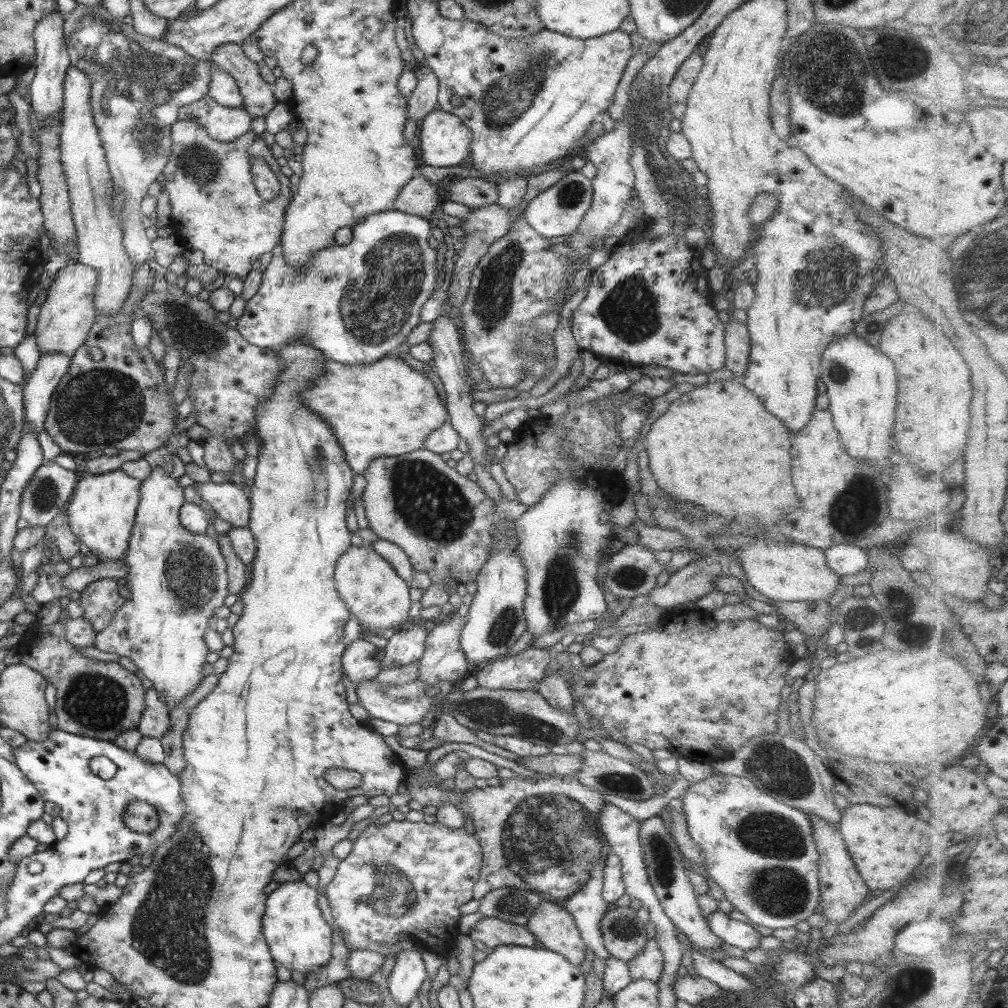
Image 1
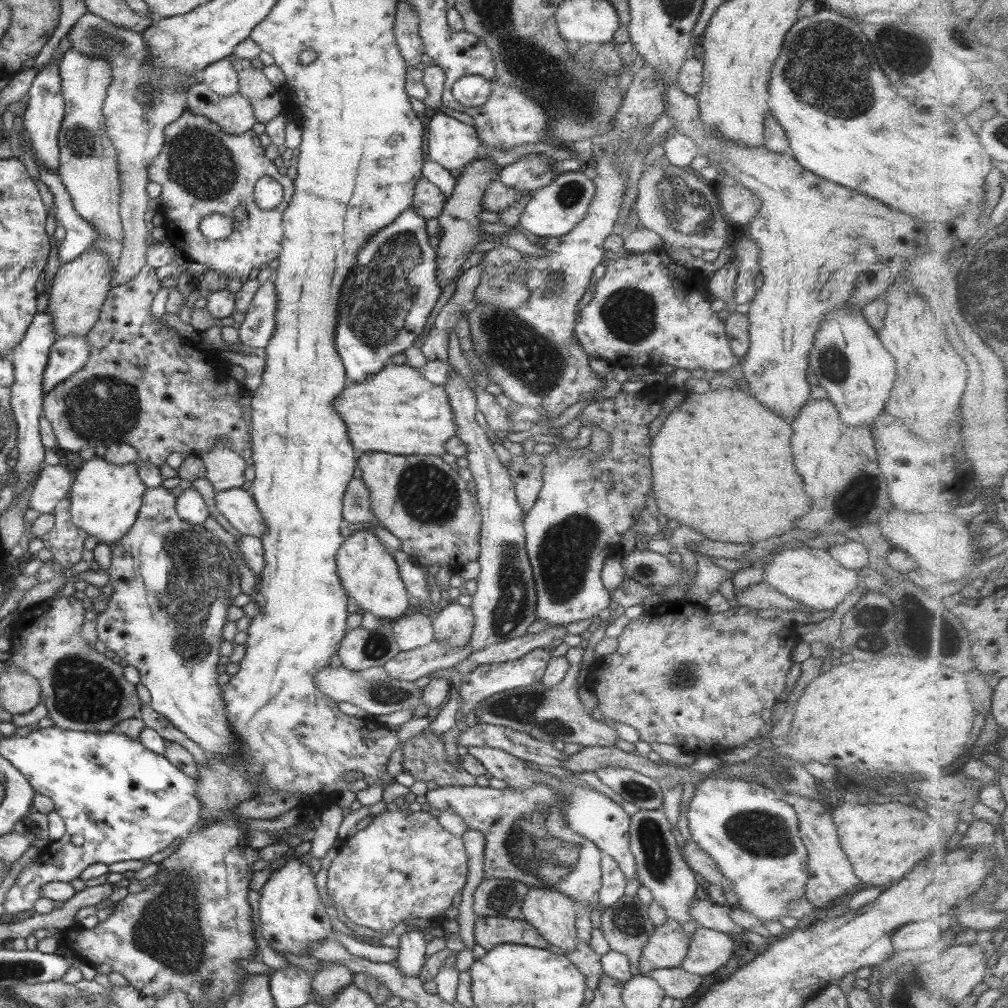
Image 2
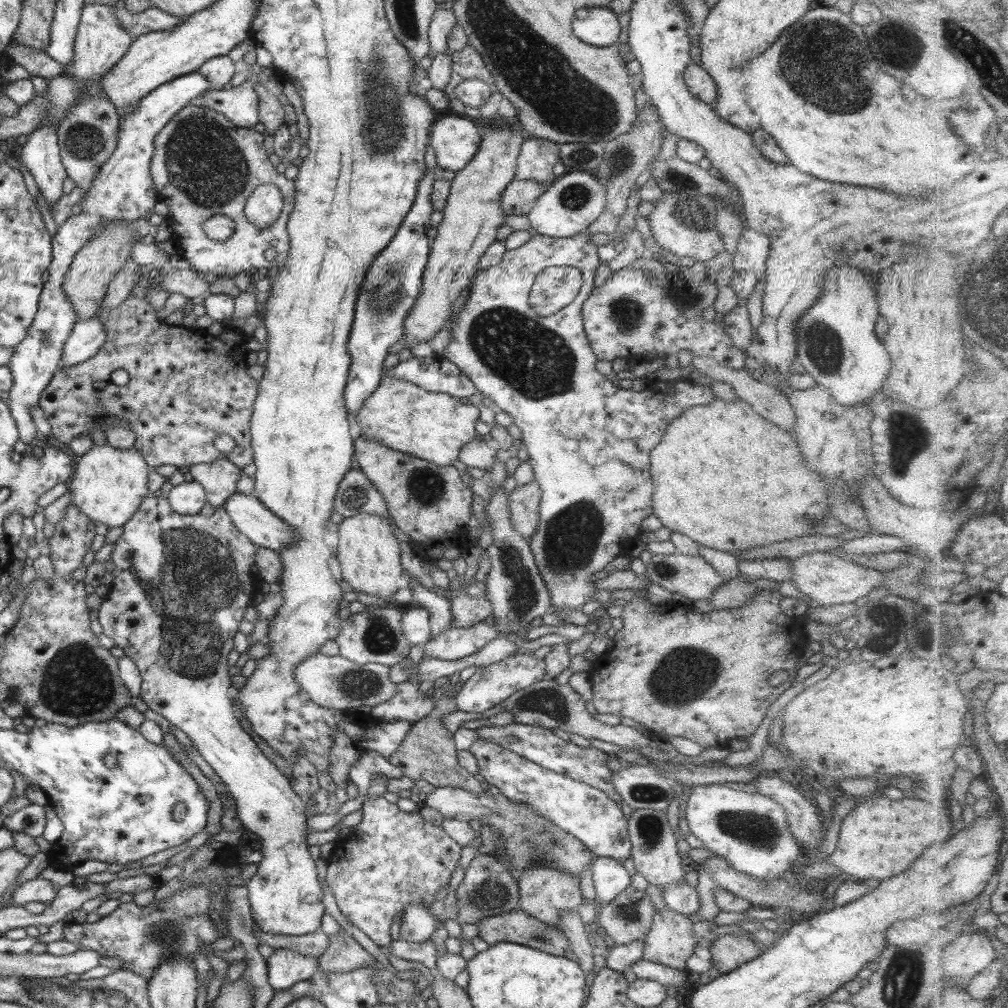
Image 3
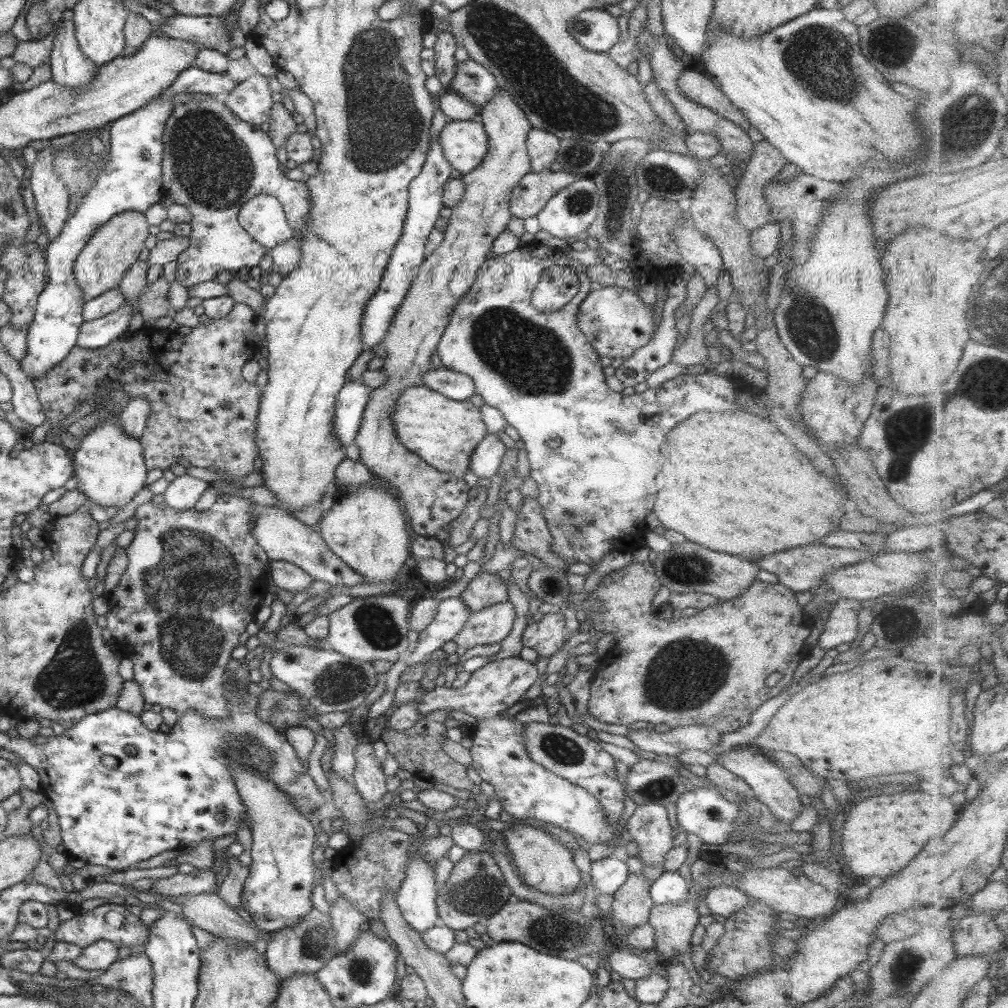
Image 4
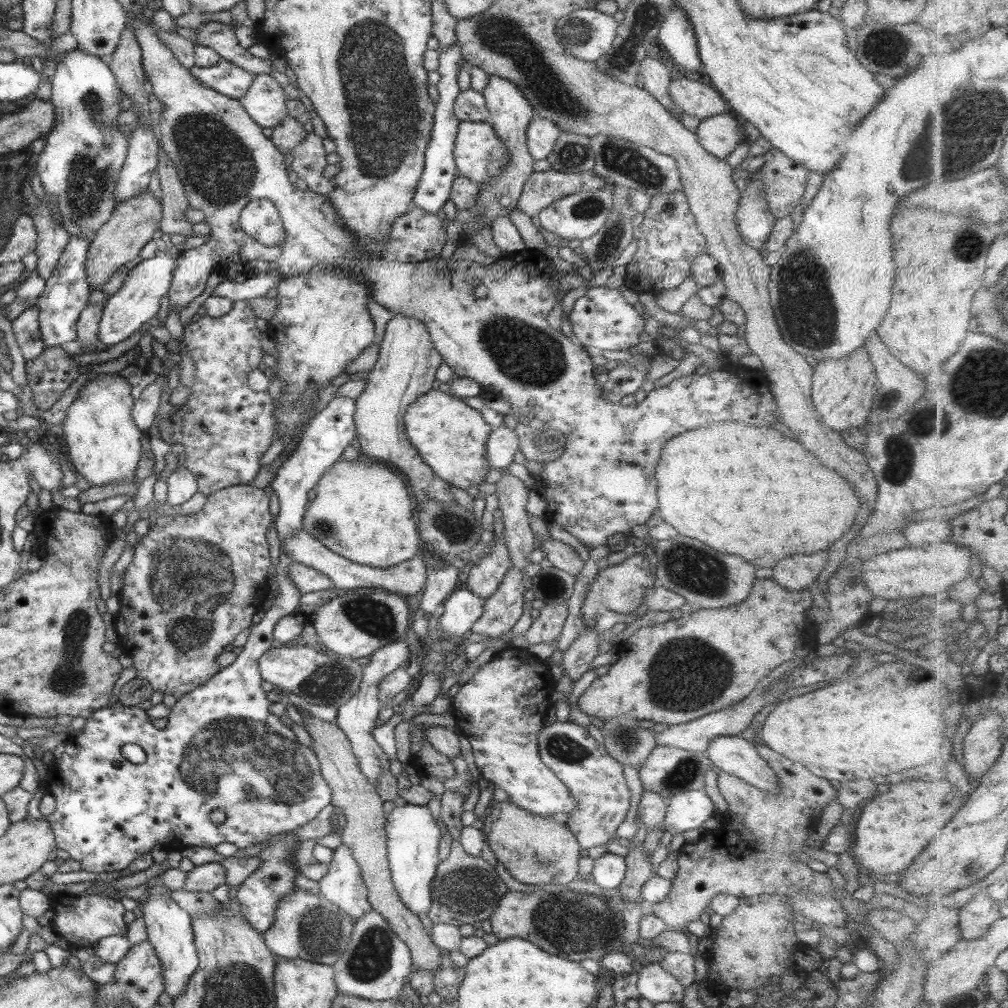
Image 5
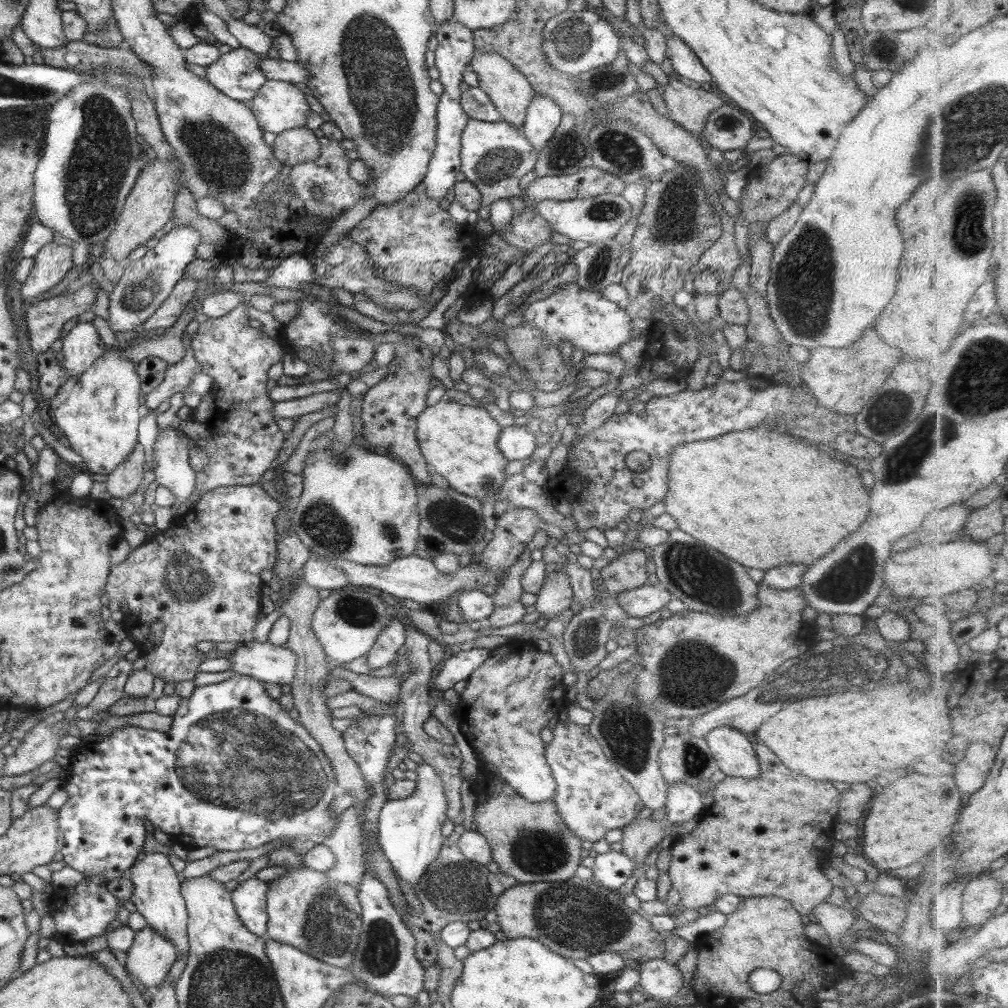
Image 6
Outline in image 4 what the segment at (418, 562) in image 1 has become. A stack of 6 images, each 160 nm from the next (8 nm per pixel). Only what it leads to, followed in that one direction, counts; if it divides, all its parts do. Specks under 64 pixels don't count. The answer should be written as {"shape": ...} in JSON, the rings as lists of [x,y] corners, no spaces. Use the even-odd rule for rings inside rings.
{"shape":[[[497,89],[495,96],[486,102],[477,114],[478,121],[483,125],[487,135],[487,153],[479,166],[471,170],[467,175],[461,176],[463,182],[463,197],[459,203],[451,208],[451,216],[447,219],[447,227],[443,231],[443,238],[439,246],[426,256],[418,266],[418,275],[409,281],[405,298],[401,300],[399,308],[391,317],[385,336],[382,338],[381,347],[384,347],[386,357],[383,359],[380,371],[384,374],[384,383],[376,389],[372,389],[365,403],[359,430],[354,439],[354,445],[359,449],[358,460],[363,463],[375,475],[377,480],[384,483],[389,492],[401,502],[404,518],[407,520],[409,530],[413,536],[434,536],[438,530],[453,520],[460,510],[463,510],[467,502],[467,491],[470,489],[463,479],[455,478],[450,474],[439,472],[431,468],[422,458],[403,448],[395,436],[394,426],[390,416],[396,398],[399,398],[402,390],[409,386],[423,385],[422,374],[425,374],[431,366],[431,354],[436,352],[436,346],[443,334],[447,317],[455,310],[455,304],[469,291],[471,283],[479,265],[486,259],[485,254],[490,251],[493,240],[509,223],[510,199],[513,188],[519,183],[524,175],[530,173],[531,164],[526,149],[526,134],[531,130],[528,118],[517,106],[516,102],[503,89]]]}

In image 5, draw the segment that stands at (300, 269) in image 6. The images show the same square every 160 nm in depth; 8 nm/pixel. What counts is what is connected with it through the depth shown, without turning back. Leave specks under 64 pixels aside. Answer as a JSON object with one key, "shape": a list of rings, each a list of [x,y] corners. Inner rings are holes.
{"shape":[[[264,271],[253,275],[242,282],[227,280],[220,282],[213,290],[212,296],[227,298],[227,300],[249,301],[264,295],[276,288],[278,281],[283,276],[277,271]]]}

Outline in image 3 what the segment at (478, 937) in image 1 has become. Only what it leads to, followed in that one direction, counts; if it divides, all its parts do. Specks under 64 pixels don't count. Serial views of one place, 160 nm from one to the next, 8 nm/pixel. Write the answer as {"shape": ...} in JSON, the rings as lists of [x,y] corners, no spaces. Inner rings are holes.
{"shape":[[[511,909],[483,918],[477,925],[479,938],[489,947],[498,942],[512,942],[559,956],[563,956],[569,948],[569,941],[559,927],[539,922],[523,911]]]}

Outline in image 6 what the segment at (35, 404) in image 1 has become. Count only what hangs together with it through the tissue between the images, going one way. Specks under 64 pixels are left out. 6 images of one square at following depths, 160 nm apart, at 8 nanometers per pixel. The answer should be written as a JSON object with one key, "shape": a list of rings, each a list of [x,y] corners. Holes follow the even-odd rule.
{"shape":[[[176,226],[163,235],[158,243],[147,249],[144,256],[124,265],[124,271],[113,285],[109,294],[108,325],[115,332],[133,330],[146,321],[169,297],[173,286],[179,282],[183,268],[195,257],[195,247],[199,246],[199,233],[191,226]]]}

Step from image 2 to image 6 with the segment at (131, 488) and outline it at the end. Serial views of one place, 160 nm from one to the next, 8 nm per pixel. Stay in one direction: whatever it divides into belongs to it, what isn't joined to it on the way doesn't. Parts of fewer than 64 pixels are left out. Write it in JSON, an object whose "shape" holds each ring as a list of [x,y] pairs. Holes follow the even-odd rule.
{"shape":[[[106,347],[91,366],[80,374],[68,397],[52,410],[54,423],[65,434],[73,452],[81,456],[91,474],[109,474],[129,454],[138,441],[140,380],[136,365],[121,356],[115,347]]]}

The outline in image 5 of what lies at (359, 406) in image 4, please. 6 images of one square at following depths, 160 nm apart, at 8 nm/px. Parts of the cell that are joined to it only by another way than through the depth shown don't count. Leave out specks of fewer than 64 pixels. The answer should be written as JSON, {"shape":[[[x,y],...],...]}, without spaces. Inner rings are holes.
{"shape":[[[335,396],[319,412],[314,414],[302,430],[299,444],[289,454],[275,472],[274,479],[268,484],[278,498],[279,511],[274,520],[277,540],[282,542],[292,534],[302,530],[302,516],[307,504],[307,491],[315,486],[319,477],[340,458],[345,446],[355,438],[353,413],[354,399]]]}

